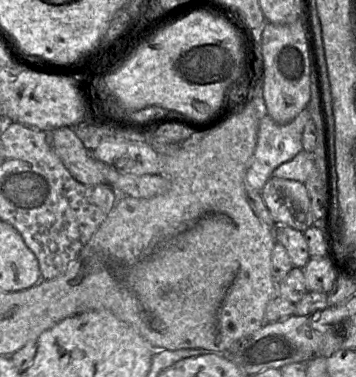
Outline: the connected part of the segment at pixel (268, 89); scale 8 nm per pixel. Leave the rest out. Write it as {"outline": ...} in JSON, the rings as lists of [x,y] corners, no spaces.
{"outline":[[[301,18],[287,25],[267,23],[261,33],[261,52],[265,113],[278,124],[287,124],[307,107],[311,97],[311,59]]]}

